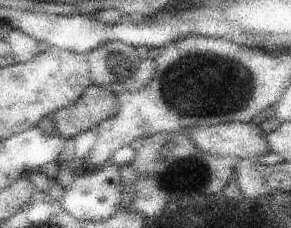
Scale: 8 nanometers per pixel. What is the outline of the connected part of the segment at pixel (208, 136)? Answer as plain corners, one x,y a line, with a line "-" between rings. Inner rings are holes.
227,122
191,128
191,139
198,148
219,157
257,159
271,151
266,133
253,122

